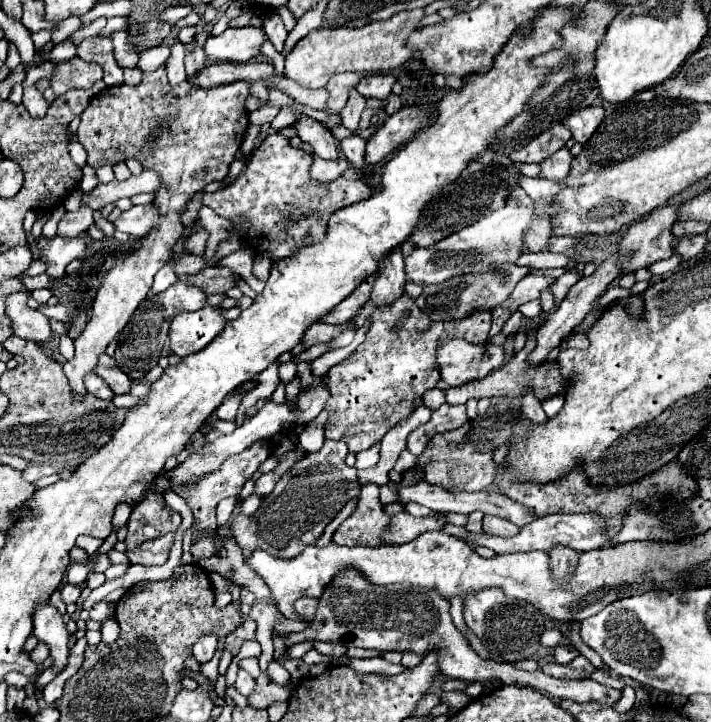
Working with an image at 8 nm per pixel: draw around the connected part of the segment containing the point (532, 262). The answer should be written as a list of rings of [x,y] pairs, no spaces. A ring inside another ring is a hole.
[[[524,252],[522,258],[516,262],[518,266],[530,266],[534,268],[564,268],[570,262],[568,256],[564,254],[552,254],[552,252],[544,252],[544,254],[534,254],[534,252]]]

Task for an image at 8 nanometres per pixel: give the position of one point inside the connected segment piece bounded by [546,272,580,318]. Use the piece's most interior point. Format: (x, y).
(560, 288)

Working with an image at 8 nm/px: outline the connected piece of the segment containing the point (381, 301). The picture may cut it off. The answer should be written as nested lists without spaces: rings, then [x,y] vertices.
[[[400,246],[380,262],[380,272],[380,278],[372,288],[372,302],[376,302],[376,308],[390,306],[394,298],[404,294],[404,256]]]

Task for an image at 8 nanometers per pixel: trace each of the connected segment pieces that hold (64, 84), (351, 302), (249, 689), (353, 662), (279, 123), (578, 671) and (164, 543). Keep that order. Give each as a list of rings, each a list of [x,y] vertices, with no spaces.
[[[74,56],[70,62],[56,64],[52,76],[54,94],[60,96],[70,88],[90,88],[90,84],[102,80],[102,66],[96,62],[84,62],[80,56]]]
[[[366,282],[366,286],[360,284],[344,302],[340,302],[340,306],[336,306],[336,310],[330,310],[320,322],[326,322],[326,324],[350,322],[352,318],[356,318],[356,314],[360,312],[360,306],[364,306],[368,298],[370,298],[370,284]]]
[[[238,670],[238,678],[236,678],[234,688],[236,688],[242,696],[250,696],[250,694],[254,692],[254,686],[256,686],[256,680],[254,680],[248,672]]]
[[[381,657],[371,659],[349,659],[345,666],[359,673],[380,673],[390,676],[403,672],[406,667],[400,664],[391,664]]]
[[[282,108],[280,112],[278,112],[278,116],[272,120],[272,130],[282,130],[282,128],[286,128],[286,126],[290,126],[294,122],[294,114],[290,112],[290,110],[286,110],[286,108]]]
[[[576,656],[570,664],[558,664],[558,662],[546,662],[542,666],[542,672],[552,678],[588,678],[594,672],[594,666],[584,656]]]
[[[166,534],[162,538],[156,538],[152,542],[144,542],[136,550],[128,552],[128,558],[132,564],[142,564],[142,566],[158,566],[168,560],[168,552],[174,544],[174,534]]]

